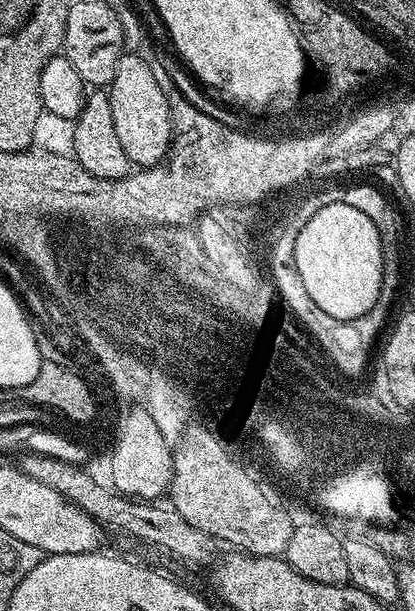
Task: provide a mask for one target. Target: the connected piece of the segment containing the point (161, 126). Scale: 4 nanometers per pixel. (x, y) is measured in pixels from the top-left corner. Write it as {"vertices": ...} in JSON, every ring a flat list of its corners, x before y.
{"vertices":[[123,52,116,67,116,75,108,86,112,103,112,124,131,166,159,165,169,153,171,142,167,90,158,81,159,74,150,70,149,63,130,52]]}

